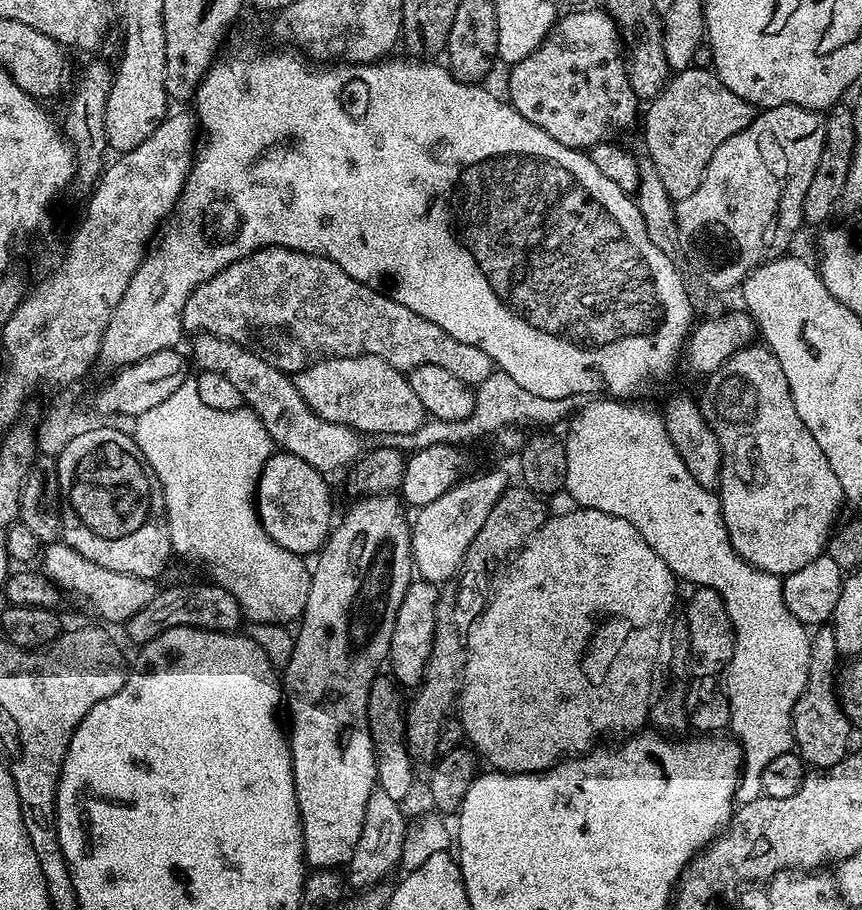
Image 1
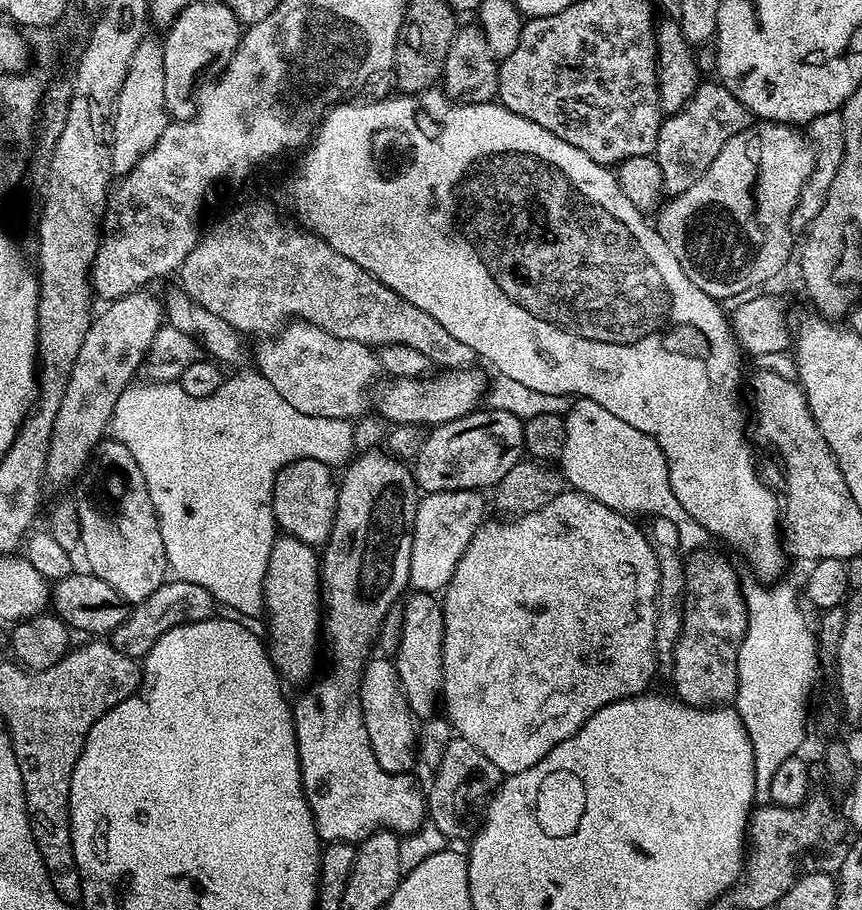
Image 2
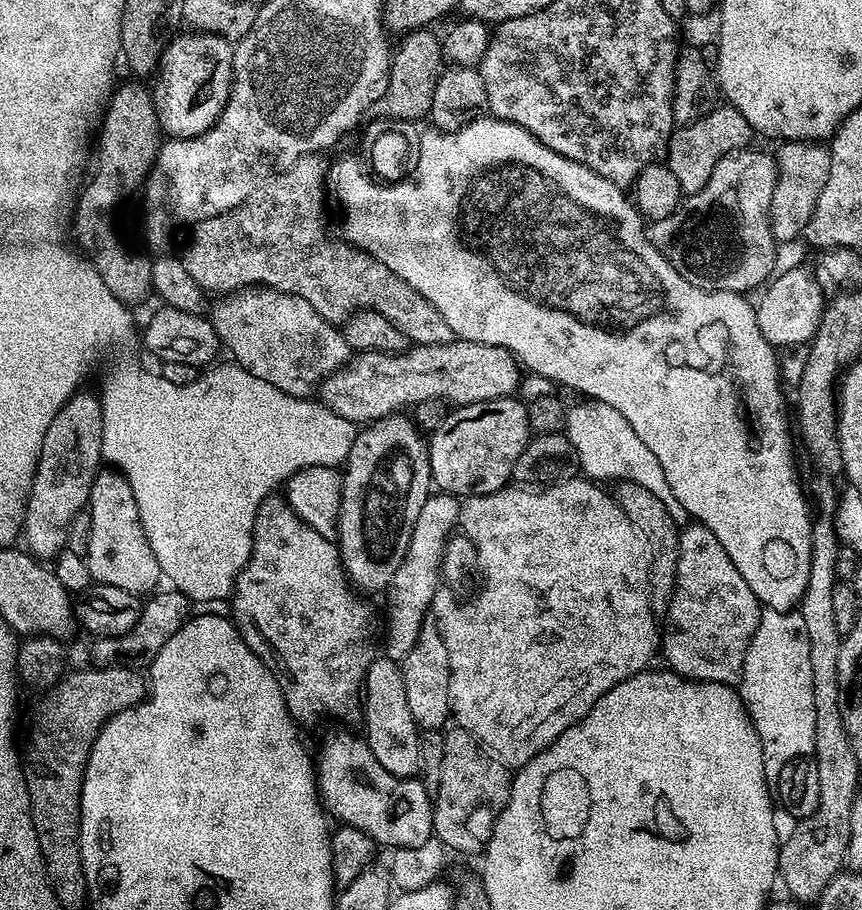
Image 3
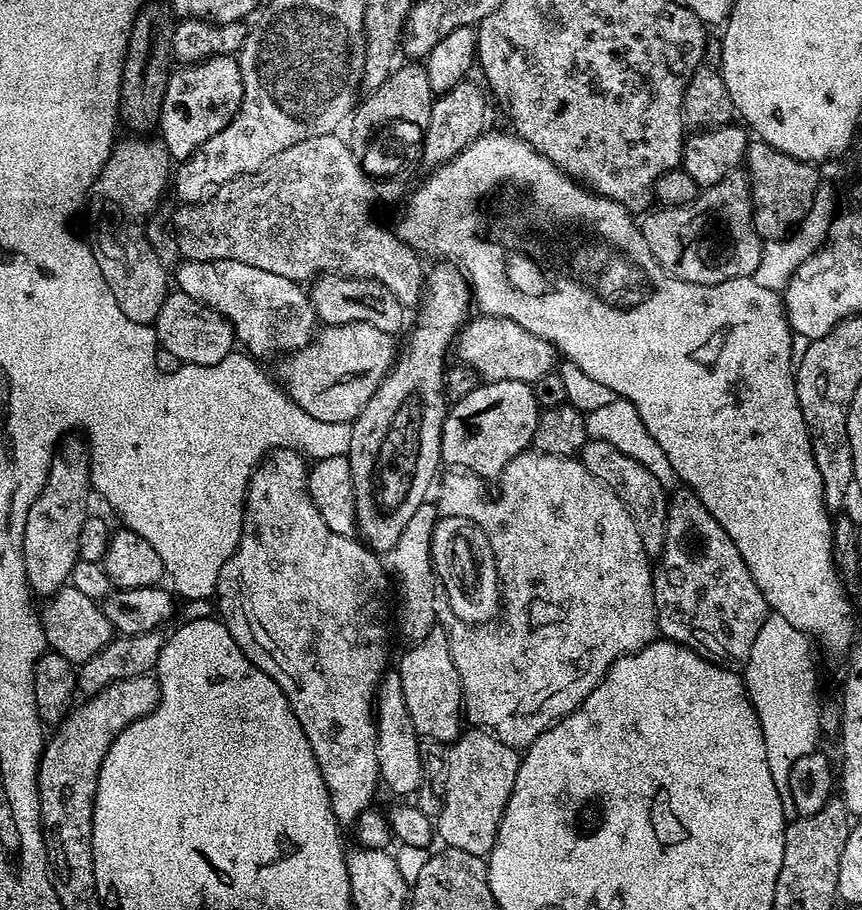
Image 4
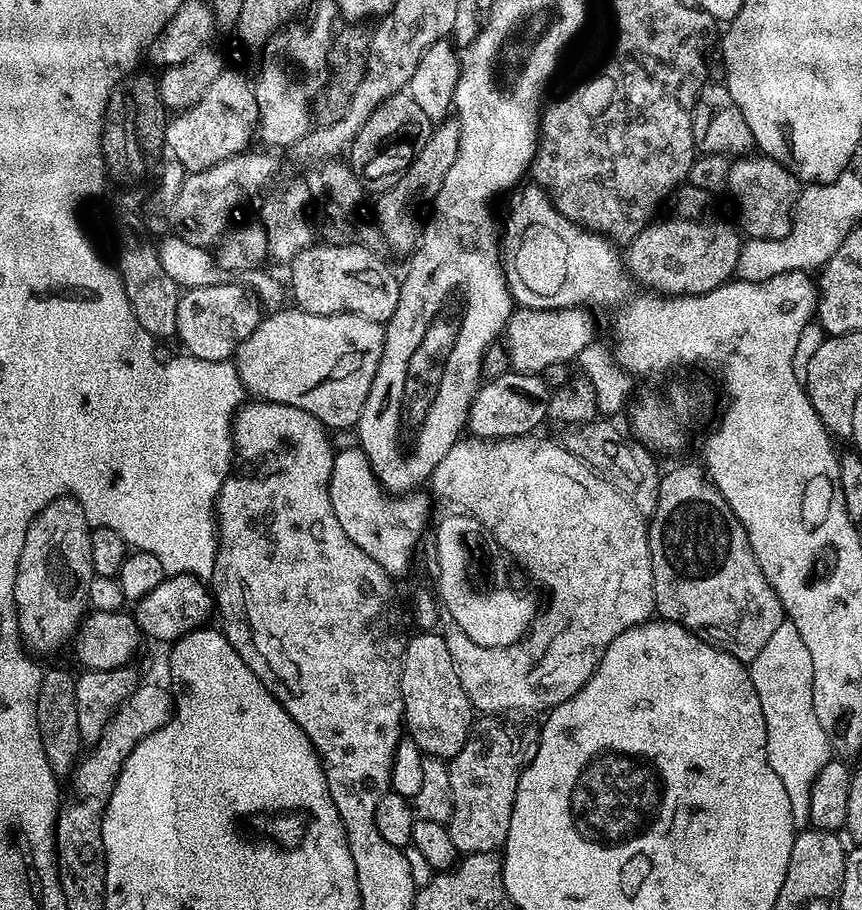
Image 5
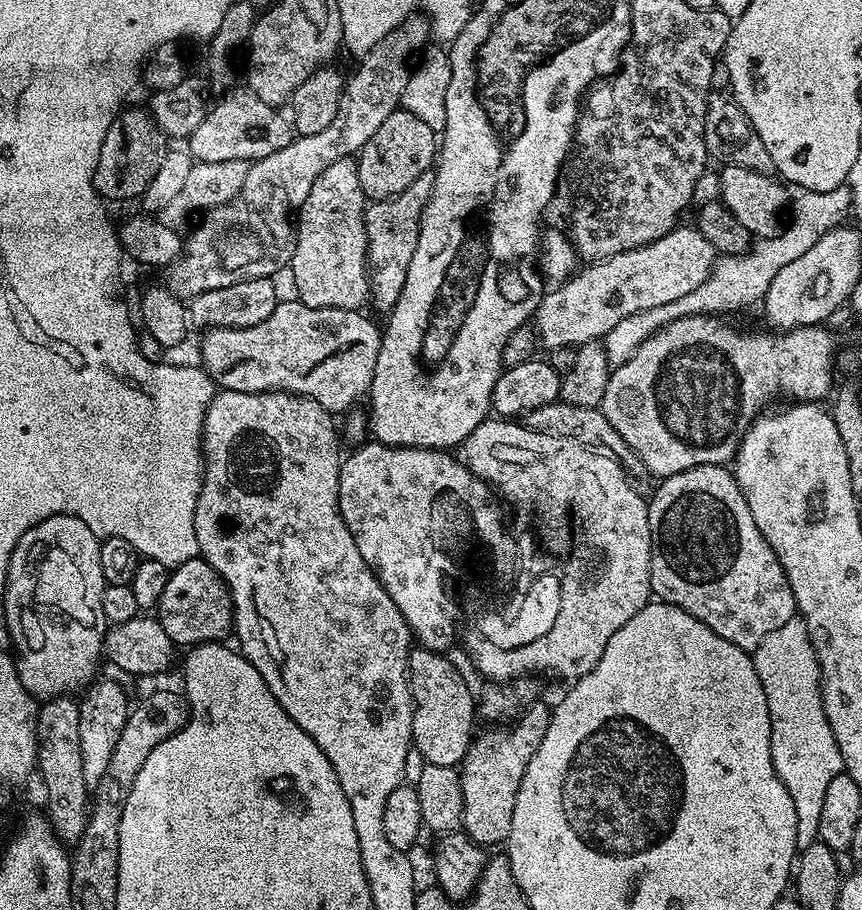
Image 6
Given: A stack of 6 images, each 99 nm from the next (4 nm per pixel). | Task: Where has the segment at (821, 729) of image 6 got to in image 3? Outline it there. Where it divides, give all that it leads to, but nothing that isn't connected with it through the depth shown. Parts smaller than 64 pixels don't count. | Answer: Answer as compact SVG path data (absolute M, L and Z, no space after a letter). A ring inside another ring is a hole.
M764 608L760 614L758 630L754 630L754 638L750 638L750 646L746 650L746 662L740 675L738 685L740 697L744 699L744 705L749 716L752 717L752 725L756 728L758 738L762 742L762 758L764 759L764 773L770 782L775 782L778 774L782 774L782 766L799 756L812 756L814 753L814 678L810 674L810 638L806 638L806 622L802 622L799 611L779 612L773 608Z

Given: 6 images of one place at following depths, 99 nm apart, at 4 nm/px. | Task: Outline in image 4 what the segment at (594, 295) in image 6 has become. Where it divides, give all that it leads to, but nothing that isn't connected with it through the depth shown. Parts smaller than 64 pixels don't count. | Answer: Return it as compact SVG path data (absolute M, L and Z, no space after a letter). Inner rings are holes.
M743 171L732 172L722 182L703 189L686 206L655 211L649 211L643 217L645 220L644 224L642 220L642 231L644 240L650 246L650 254L654 254L654 258L666 269L668 275L691 284L721 284L734 278L752 276L757 270L764 244L752 221L752 185ZM483 314L469 319L461 329L454 345L454 352L460 355L459 363L472 367L484 382L503 382L506 379L517 379L518 382L533 384L538 378L553 371L558 364L556 345L548 340L530 334L530 330L522 330L518 322L501 316L485 316Z

